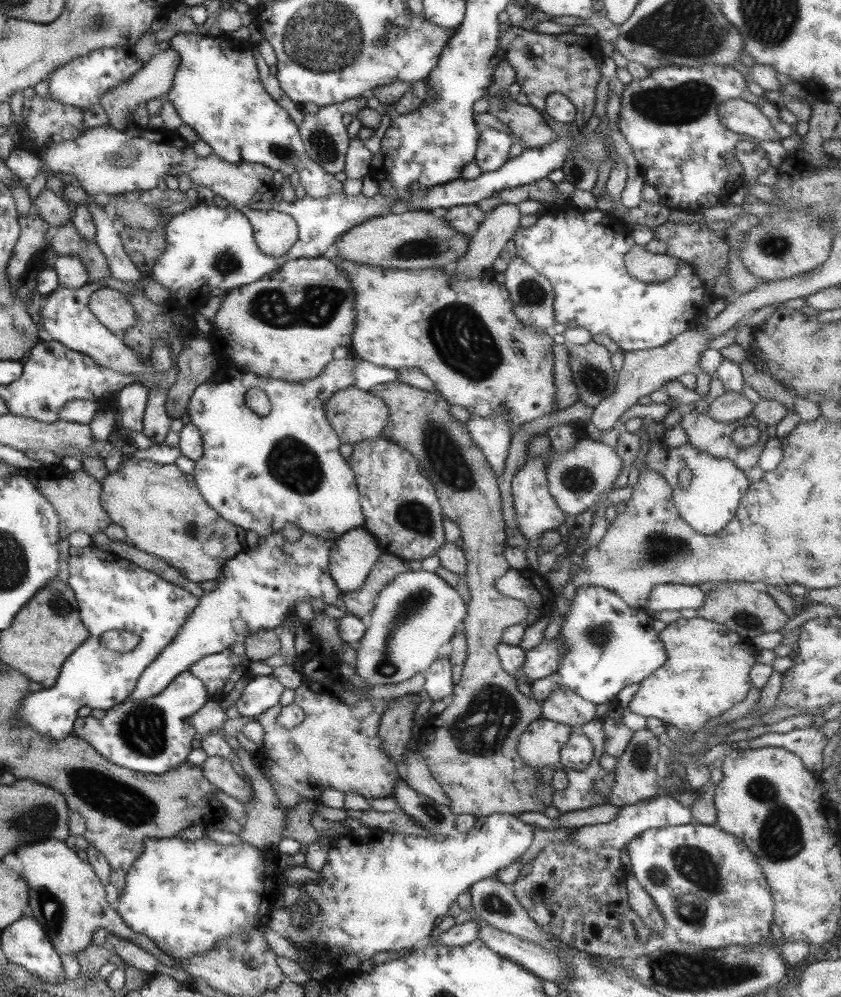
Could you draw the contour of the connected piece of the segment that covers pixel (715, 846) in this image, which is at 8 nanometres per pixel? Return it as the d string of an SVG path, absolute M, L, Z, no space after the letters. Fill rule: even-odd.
M689 822L640 832L626 844L626 851L630 874L651 897L665 924L675 931L681 942L711 950L731 945L769 945L771 942L772 896L756 858L736 836L713 825Z

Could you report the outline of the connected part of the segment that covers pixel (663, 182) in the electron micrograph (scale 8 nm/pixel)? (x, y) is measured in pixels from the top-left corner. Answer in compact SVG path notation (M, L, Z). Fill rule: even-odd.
M699 65L694 68L667 66L649 70L647 78L632 80L623 86L621 109L617 119L618 129L631 147L638 168L644 178L644 184L657 192L659 200L668 209L696 212L721 204L723 198L736 191L742 185L742 166L734 155L737 141L749 140L741 133L736 133L722 126L718 120L717 107L726 100L739 98L751 103L769 119L782 138L793 132L793 126L785 124L778 114L778 108L764 97L754 95L745 85L746 78L730 66Z

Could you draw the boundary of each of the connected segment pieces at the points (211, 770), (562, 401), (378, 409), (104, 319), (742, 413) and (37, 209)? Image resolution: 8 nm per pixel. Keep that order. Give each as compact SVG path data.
M220 756L207 757L200 764L201 774L216 790L243 803L254 798L254 791L248 781L231 769L230 762Z
M554 344L552 351L554 354L554 403L556 404L556 410L560 410L577 402L578 392L570 373L567 345Z
M355 387L345 388L330 396L325 401L324 413L340 442L351 445L381 436L388 419L387 405L380 398Z
M98 288L89 295L88 307L91 315L112 333L122 334L134 324L135 313L121 291Z
M725 391L722 395L710 400L706 415L717 422L733 422L749 416L752 405L743 394Z
M47 189L37 195L32 212L41 217L52 230L63 226L71 216L66 200Z

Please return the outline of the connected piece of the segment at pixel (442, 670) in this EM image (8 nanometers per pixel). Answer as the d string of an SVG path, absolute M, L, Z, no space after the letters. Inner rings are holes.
M439 656L423 675L422 688L432 701L448 700L452 696L454 682L451 680L451 664L447 656Z

